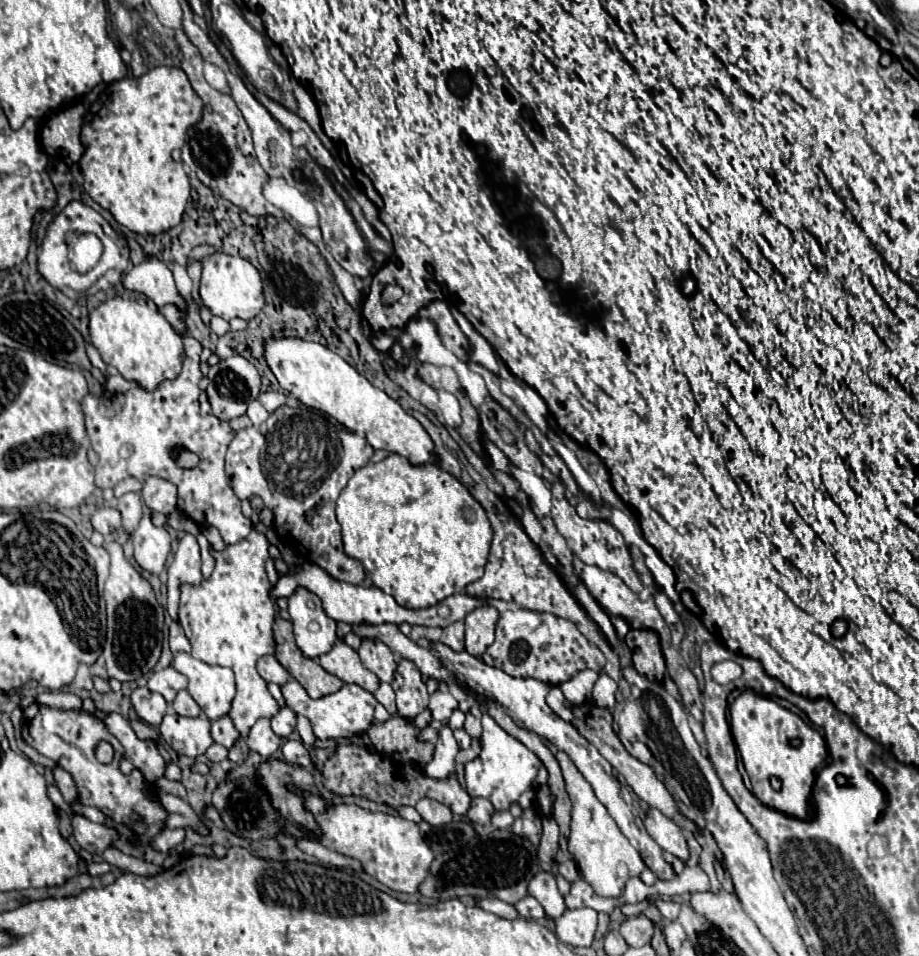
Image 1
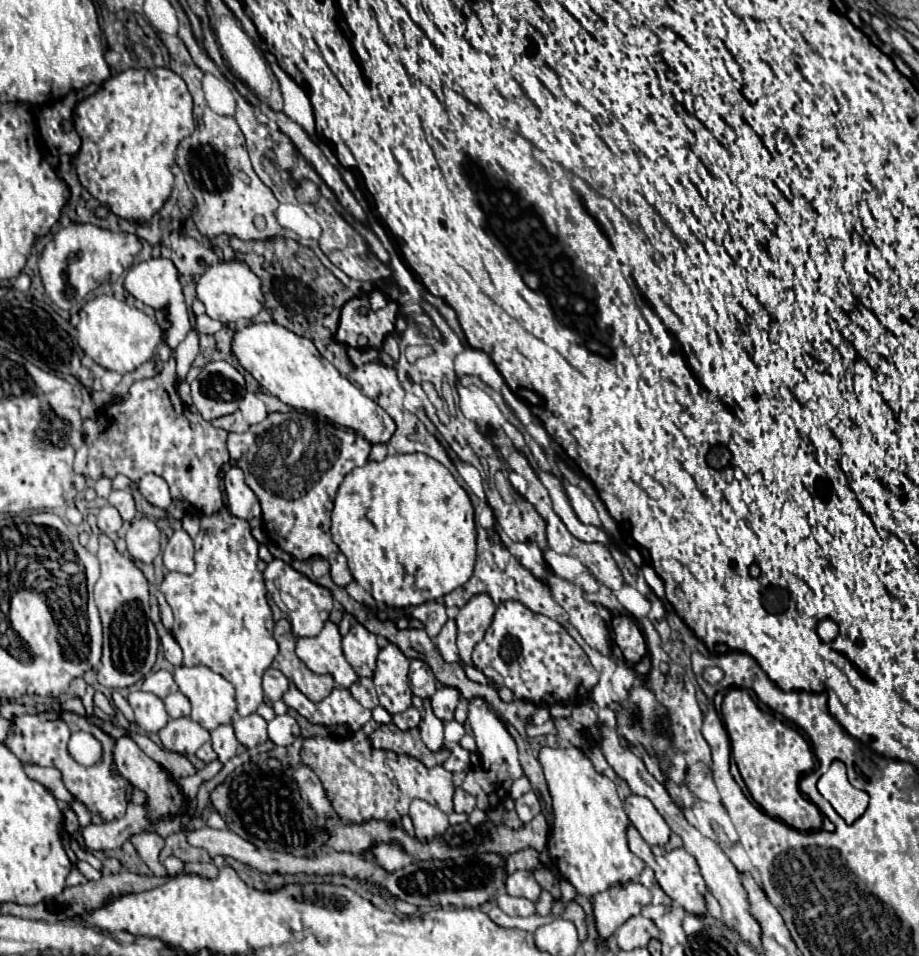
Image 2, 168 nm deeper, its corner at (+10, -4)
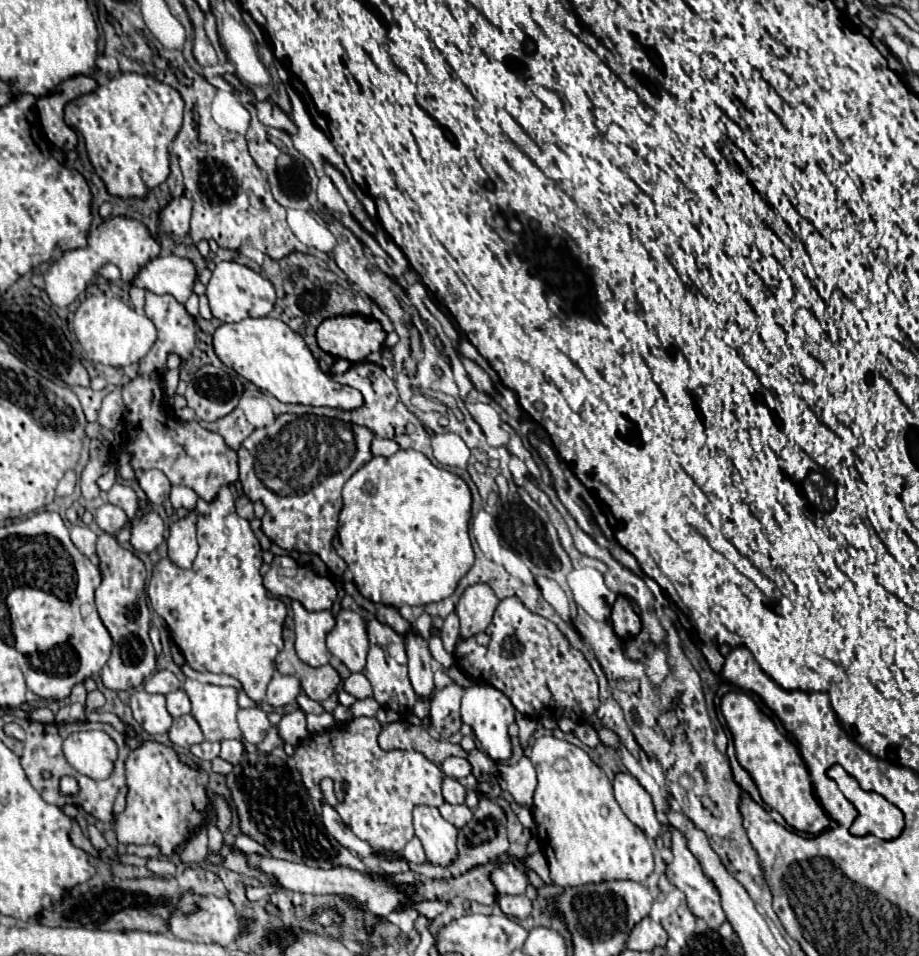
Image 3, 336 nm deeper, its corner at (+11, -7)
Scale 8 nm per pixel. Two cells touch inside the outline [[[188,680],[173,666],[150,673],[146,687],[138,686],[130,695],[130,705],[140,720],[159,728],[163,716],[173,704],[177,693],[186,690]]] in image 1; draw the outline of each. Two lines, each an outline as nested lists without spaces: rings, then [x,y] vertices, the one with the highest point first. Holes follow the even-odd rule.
[[[173,666],[150,673],[147,676],[146,684],[150,691],[159,693],[164,697],[168,705],[173,704],[177,693],[186,690],[187,685],[188,680],[186,676],[178,673]]]
[[[138,686],[132,691],[130,705],[140,720],[156,729],[162,723],[163,716],[170,710],[165,698],[159,693],[150,691],[147,686]]]

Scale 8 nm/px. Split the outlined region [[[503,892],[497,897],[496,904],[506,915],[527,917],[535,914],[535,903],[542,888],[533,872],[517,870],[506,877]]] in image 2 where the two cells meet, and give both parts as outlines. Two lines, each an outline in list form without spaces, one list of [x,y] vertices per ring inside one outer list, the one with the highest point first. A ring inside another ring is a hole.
[[[517,870],[506,877],[503,890],[512,897],[529,899],[535,904],[539,899],[542,888],[537,883],[533,872]]]
[[[505,891],[500,893],[496,900],[496,904],[506,915],[527,917],[536,913],[533,901],[521,897],[512,897]]]

